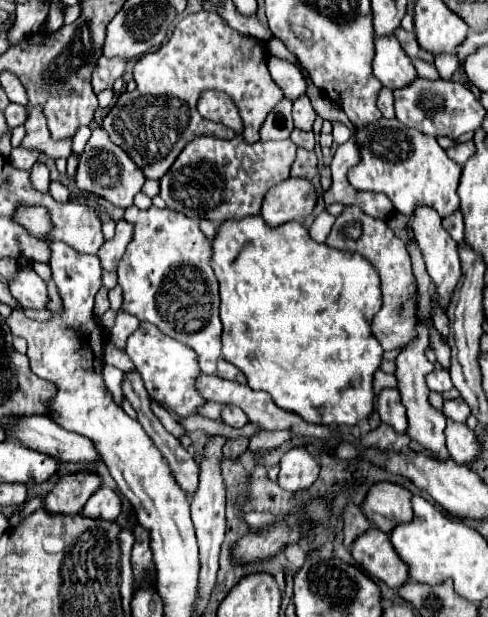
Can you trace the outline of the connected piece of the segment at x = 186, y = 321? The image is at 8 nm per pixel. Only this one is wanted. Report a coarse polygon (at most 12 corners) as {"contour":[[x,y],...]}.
{"contour":[[168,207],[126,209],[124,311],[216,373],[210,239]]}

